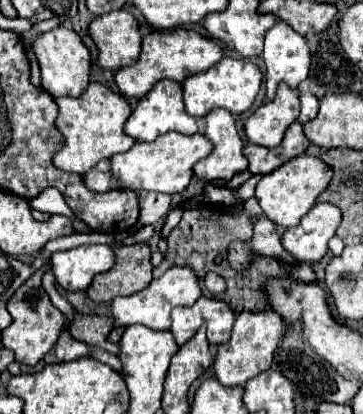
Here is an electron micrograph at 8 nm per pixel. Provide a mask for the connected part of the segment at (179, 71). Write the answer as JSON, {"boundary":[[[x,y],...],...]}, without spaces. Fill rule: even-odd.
{"boundary":[[[171,30],[171,32],[151,32],[143,38],[141,54],[135,64],[123,66],[115,74],[115,84],[119,86],[121,94],[127,98],[143,98],[159,80],[169,78],[175,82],[183,82],[189,74],[203,72],[217,64],[223,58],[223,50],[217,42],[199,36],[193,30]]]}

